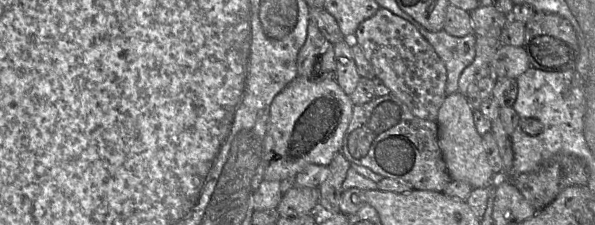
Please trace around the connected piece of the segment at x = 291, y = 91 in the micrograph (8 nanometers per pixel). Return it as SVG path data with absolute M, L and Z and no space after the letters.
M297 76L273 99L264 138L263 178L283 181L310 164L329 166L340 152L353 114L354 103L334 78Z

